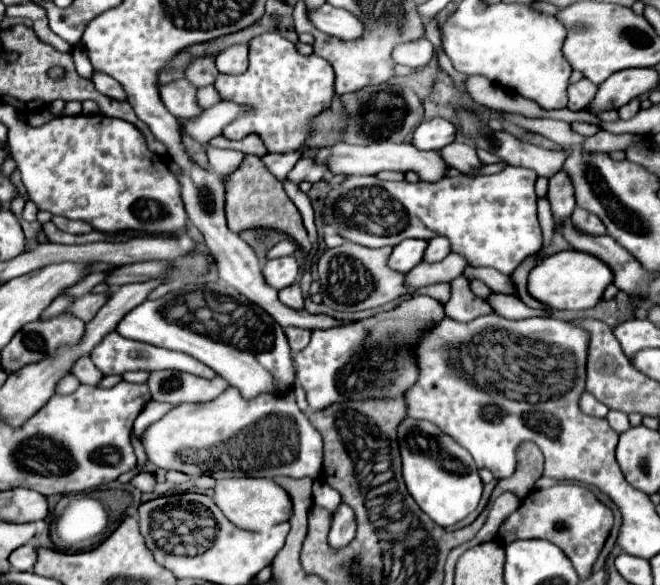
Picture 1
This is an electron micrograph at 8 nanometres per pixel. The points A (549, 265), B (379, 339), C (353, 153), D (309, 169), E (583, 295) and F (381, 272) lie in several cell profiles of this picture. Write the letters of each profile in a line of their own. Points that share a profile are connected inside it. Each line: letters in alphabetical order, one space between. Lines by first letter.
A E
B
C
D
F

